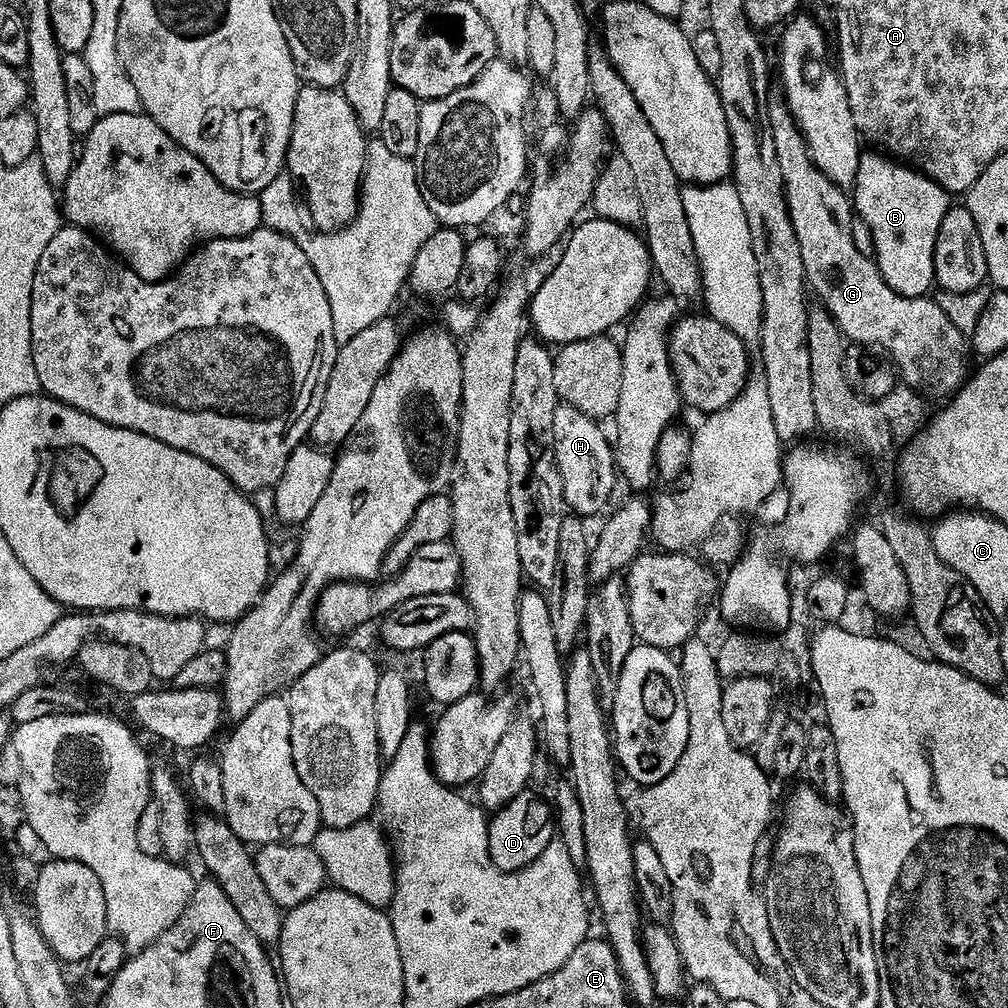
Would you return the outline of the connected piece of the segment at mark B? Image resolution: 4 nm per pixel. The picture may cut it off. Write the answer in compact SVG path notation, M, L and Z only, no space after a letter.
M868 150L860 157L858 174L854 185L854 212L873 232L876 247L875 261L880 268L886 286L906 299L924 298L936 284L934 270L934 246L938 246L938 230L942 230L942 218L946 218L950 207L950 193L938 182L934 182L923 171L905 166L876 150Z

